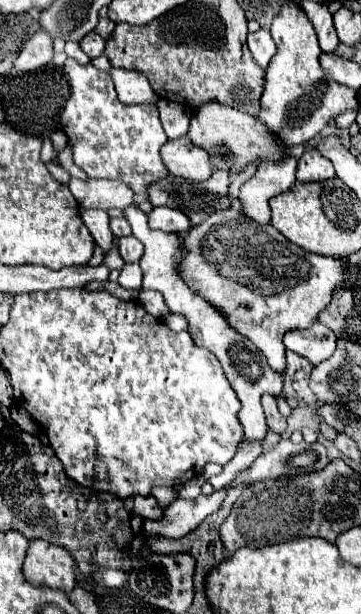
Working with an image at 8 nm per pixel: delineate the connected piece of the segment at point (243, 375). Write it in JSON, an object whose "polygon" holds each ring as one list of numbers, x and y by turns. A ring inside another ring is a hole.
{"polygon":[[137,205,127,207,125,211,125,219,129,221,133,235,143,243,145,253,139,261,141,269,143,269,142,289,155,289,159,293,163,293,165,303,169,305,171,313,181,313,189,319,189,333,193,335,193,341,197,343,197,347,205,347,209,349,223,365,225,375,233,387,233,391,237,393,239,401,241,401,241,411,239,411,239,421,245,429,245,439,247,441,263,441,267,435,267,423,265,423,265,415,263,415,263,407,261,407,261,397,265,393,269,395,281,395,283,389,283,381,285,381,285,373,277,373,269,367,269,363,265,363,265,355,261,355,257,351,257,347,253,347,253,343,249,343,245,337,237,335,227,323,225,317,215,311,215,307,209,307,209,303,205,303,199,295,189,293,187,285,181,281,181,277,177,275,175,263,177,259,181,259,181,241,177,235,169,235,169,233,161,233,161,231,151,231,147,225,147,215,143,211,137,209]]}

